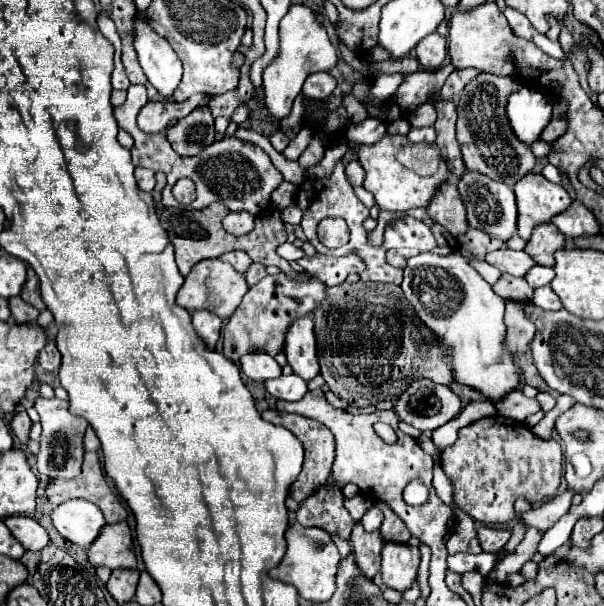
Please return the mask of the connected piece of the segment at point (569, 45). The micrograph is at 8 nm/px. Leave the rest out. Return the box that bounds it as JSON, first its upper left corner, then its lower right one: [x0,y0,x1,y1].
[558,20,576,53]

